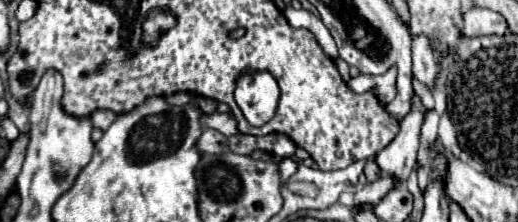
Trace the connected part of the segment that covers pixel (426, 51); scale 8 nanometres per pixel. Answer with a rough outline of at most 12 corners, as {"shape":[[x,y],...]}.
{"shape":[[425,36],[413,38],[413,78],[435,90],[437,62]]}

